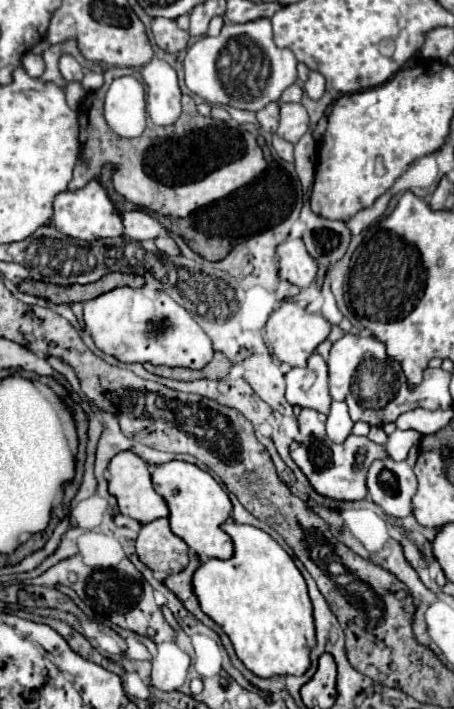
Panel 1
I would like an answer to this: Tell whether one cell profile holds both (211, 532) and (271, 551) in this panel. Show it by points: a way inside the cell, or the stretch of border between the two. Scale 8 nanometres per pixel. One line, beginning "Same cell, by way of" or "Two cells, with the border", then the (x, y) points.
Two cells, with the border (203, 560), (230, 560), (234, 556), (234, 544), (232, 538), (222, 529), (222, 525), (230, 517), (232, 517)

